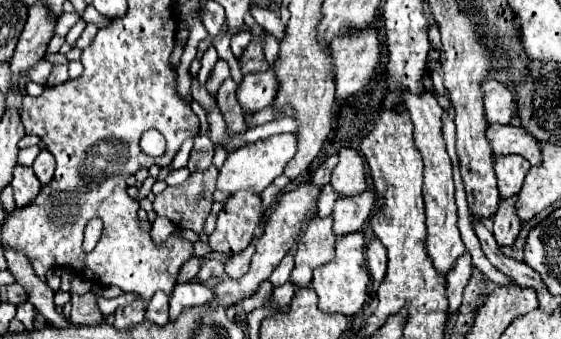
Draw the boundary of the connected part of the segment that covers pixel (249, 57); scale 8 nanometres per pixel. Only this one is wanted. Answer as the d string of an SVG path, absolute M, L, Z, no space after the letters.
M262 32L258 38L252 38L246 52L242 54L242 60L240 60L240 68L244 74L250 74L250 72L264 72L268 70L268 62L264 58L264 44L262 44L262 36L266 32Z

